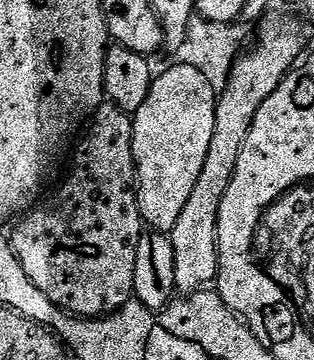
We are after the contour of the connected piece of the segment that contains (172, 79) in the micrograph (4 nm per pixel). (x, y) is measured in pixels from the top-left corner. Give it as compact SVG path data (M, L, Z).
M176 62L171 66L152 79L149 98L133 113L139 212L148 229L165 233L170 233L185 202L189 202L201 166L205 166L205 154L209 154L209 142L213 142L217 99L209 78L201 71Z

